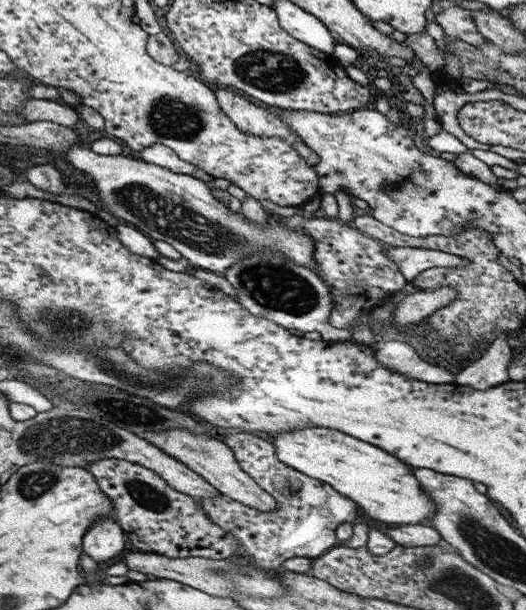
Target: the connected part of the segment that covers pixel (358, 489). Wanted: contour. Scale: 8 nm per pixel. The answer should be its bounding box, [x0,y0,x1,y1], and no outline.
[266,427,436,526]

